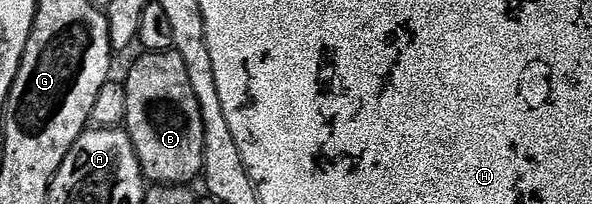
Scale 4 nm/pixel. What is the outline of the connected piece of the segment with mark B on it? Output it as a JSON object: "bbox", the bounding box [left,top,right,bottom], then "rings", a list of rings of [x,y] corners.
{"bbox":[124,48,204,185],"rings":[[[173,48],[162,52],[143,52],[142,58],[124,77],[126,87],[126,120],[124,128],[130,134],[138,162],[142,168],[142,176],[147,182],[159,185],[190,185],[203,176],[204,151],[204,119],[200,115],[200,103],[196,99],[196,91],[192,91],[192,79],[188,79],[188,67],[184,67],[184,59],[175,53]]]}

